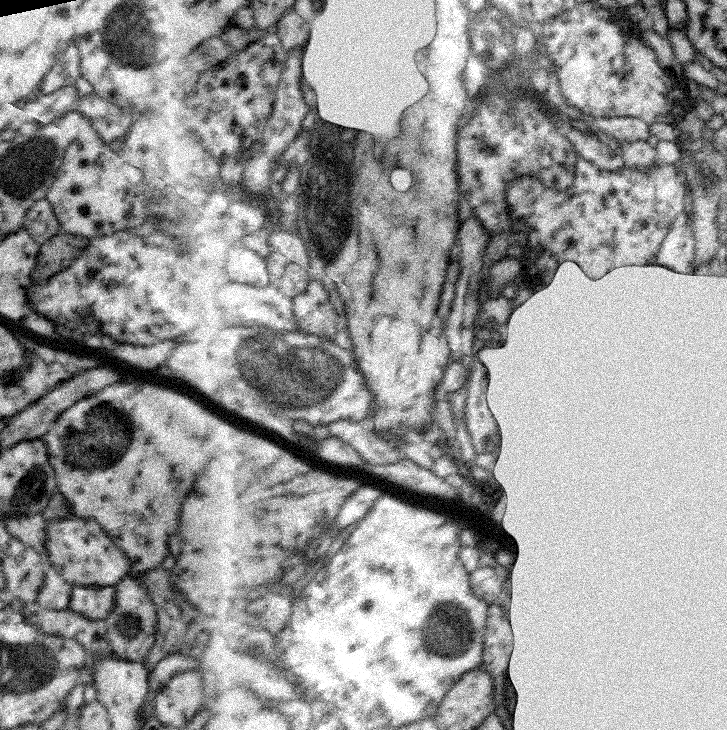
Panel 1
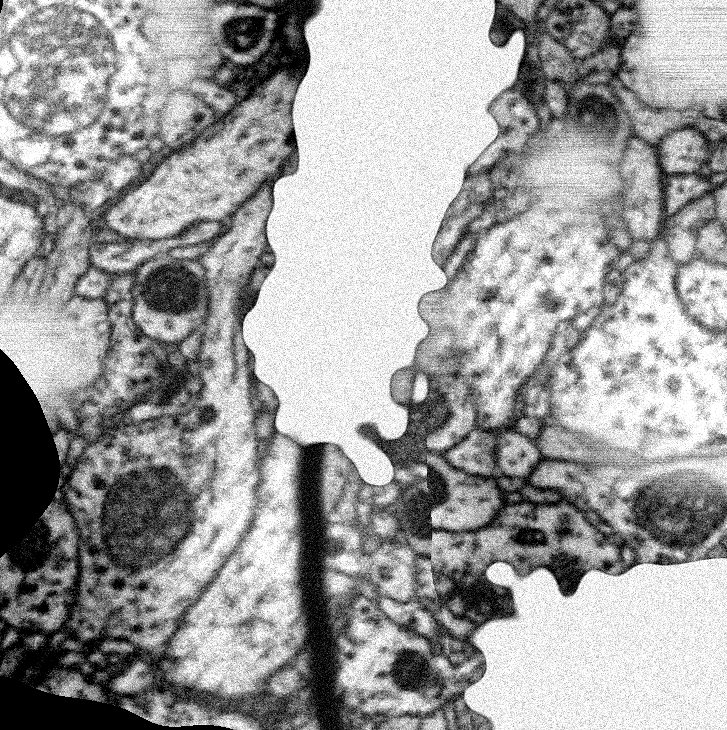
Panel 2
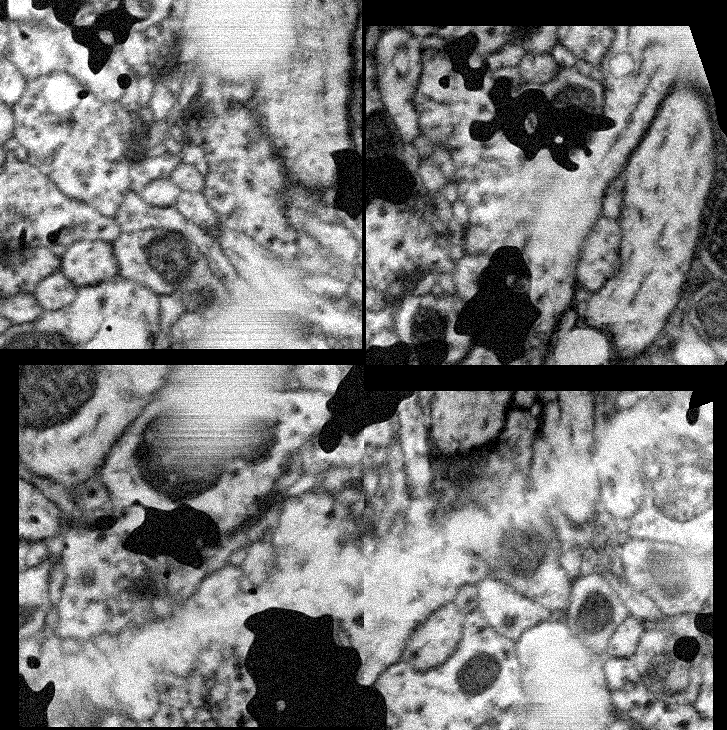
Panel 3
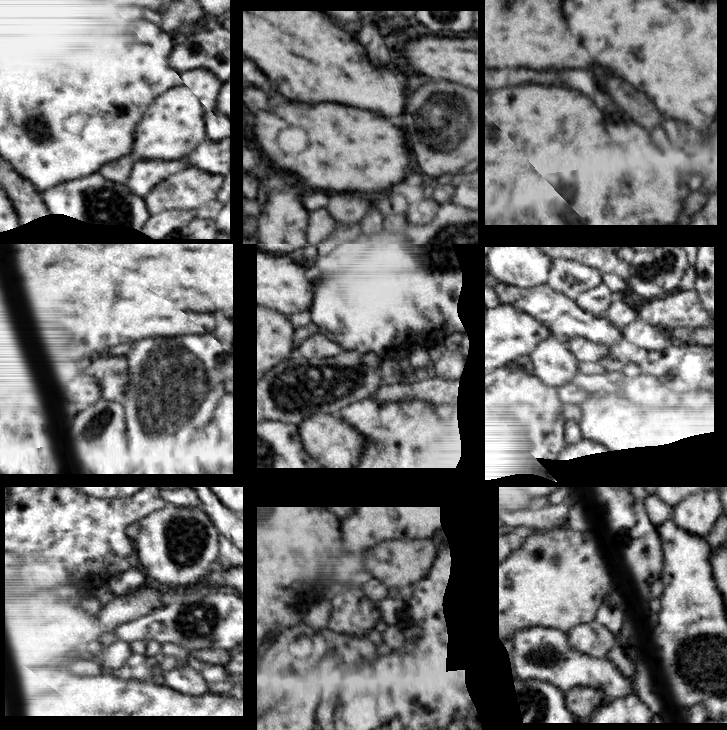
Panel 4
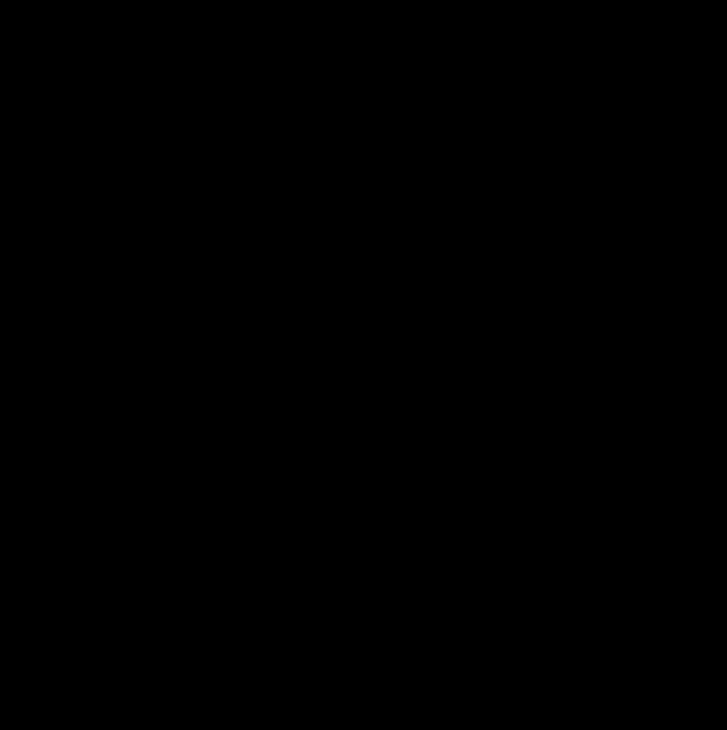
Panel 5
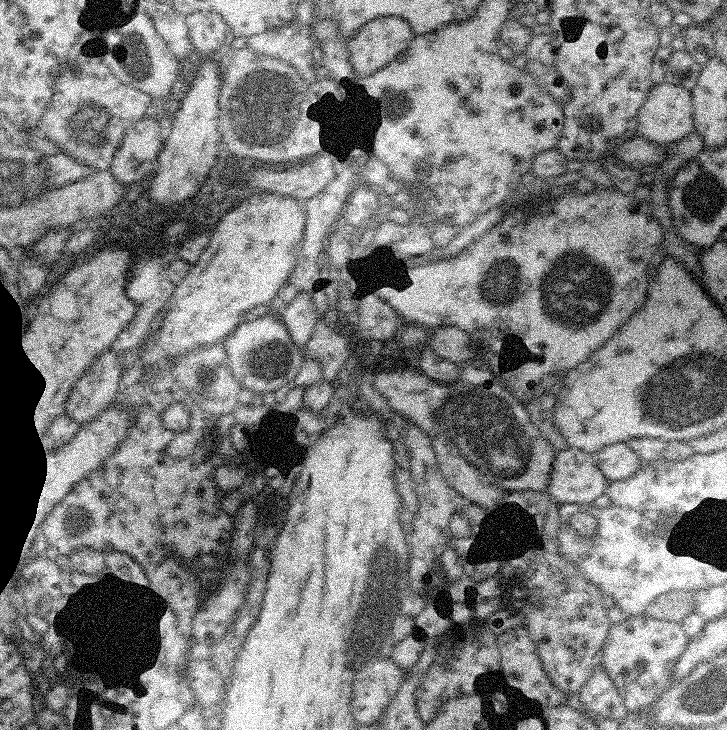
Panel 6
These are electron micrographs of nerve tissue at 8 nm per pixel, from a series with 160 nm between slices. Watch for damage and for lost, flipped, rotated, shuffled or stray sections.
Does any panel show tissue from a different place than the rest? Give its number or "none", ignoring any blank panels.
none

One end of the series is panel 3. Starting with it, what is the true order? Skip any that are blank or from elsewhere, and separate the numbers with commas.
3, 6, 1, 4, 2

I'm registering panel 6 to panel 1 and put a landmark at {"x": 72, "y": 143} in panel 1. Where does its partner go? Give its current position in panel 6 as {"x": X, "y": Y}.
{"x": 652, "y": 705}

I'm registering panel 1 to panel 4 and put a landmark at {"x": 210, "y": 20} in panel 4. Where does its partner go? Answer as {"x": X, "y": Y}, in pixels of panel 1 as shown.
{"x": 174, "y": 622}

